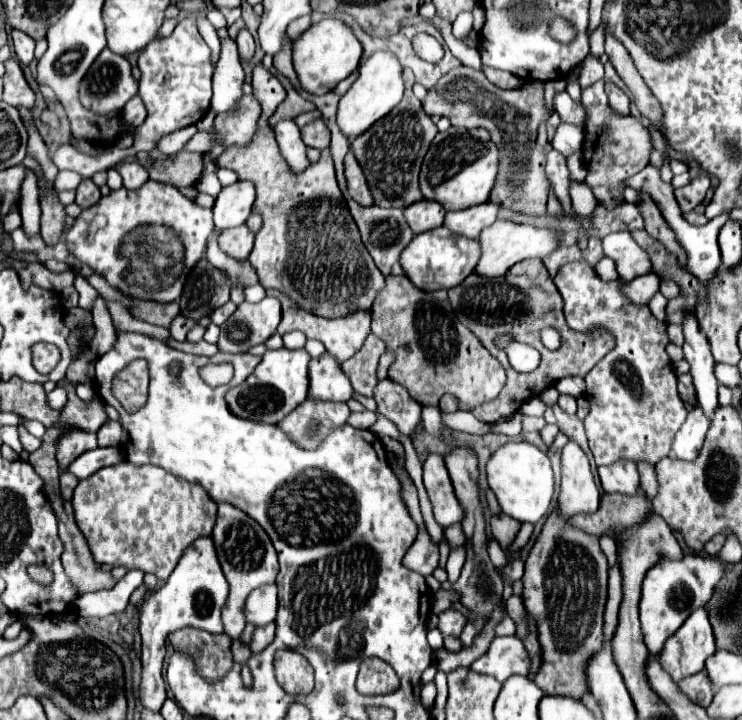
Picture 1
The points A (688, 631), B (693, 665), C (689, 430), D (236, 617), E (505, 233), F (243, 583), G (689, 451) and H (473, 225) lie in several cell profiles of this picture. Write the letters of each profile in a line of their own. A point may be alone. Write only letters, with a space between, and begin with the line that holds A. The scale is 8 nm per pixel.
A B
C G
D F
E
H

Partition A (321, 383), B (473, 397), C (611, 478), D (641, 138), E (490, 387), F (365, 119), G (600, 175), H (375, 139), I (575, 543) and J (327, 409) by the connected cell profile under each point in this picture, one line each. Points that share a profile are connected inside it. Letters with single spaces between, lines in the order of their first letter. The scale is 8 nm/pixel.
A
B E
C
D G
F
H
I
J

